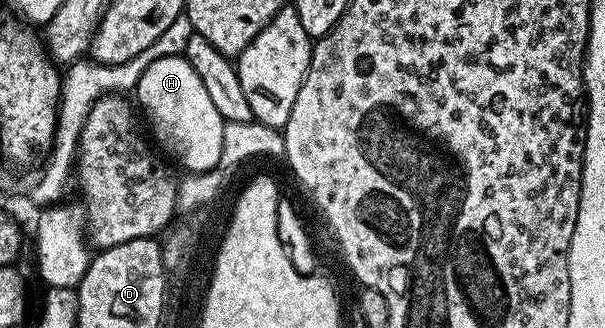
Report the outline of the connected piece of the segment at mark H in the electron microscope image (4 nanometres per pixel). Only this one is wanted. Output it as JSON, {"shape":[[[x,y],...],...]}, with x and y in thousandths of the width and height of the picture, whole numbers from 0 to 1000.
{"shape":[[[279,168],[256,183],[230,232],[223,290],[225,320],[236,360],[240,345],[238,369],[251,430],[261,448],[273,445],[274,473],[288,470],[307,506],[306,518],[321,534],[342,527],[362,500],[375,372],[362,329],[355,329],[342,268],[336,268],[329,220],[316,207],[306,174]]]}

